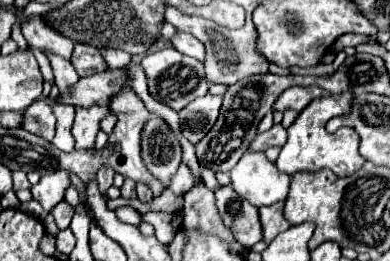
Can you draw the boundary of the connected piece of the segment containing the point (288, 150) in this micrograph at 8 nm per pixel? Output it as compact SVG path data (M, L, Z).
M343 92L337 96L325 96L325 98L315 98L309 102L305 110L299 112L297 120L287 128L287 142L281 148L281 154L277 158L277 168L285 174L295 174L295 172L317 172L323 168L329 168L335 172L339 178L349 176L357 172L363 164L365 158L359 154L359 134L353 128L339 128L335 134L329 134L325 130L325 124L333 116L341 116L349 108L349 100L353 94Z

